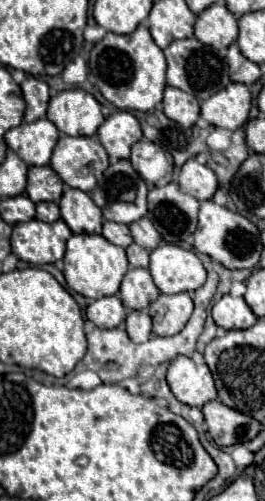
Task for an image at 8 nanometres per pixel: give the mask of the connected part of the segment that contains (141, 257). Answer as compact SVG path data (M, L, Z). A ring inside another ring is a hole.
M132 243L132 245L126 249L126 253L128 253L128 263L130 263L132 267L148 267L148 257L150 257L150 253L148 253L146 249L142 249L138 243Z

